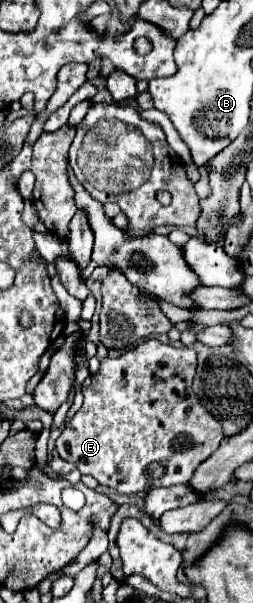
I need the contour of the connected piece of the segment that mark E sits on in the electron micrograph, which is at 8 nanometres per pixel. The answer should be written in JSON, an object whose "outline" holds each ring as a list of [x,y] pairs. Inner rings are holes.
{"outline":[[[158,339],[144,341],[118,359],[106,357],[100,365],[100,373],[86,377],[82,383],[84,403],[56,439],[58,455],[64,461],[74,463],[82,475],[90,475],[100,485],[126,495],[188,483],[198,465],[218,449],[224,437],[220,421],[200,405],[200,399],[192,391],[196,361],[196,351],[192,347],[176,347],[160,343]]]}

